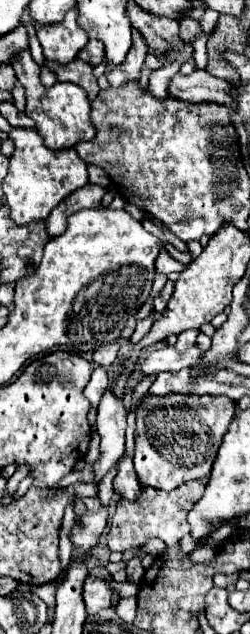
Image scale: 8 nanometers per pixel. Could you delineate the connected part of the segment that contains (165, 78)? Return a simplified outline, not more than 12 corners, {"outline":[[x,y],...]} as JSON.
{"outline":[[174,62],[150,75],[148,88],[154,98],[168,96],[168,81],[179,72]]}

